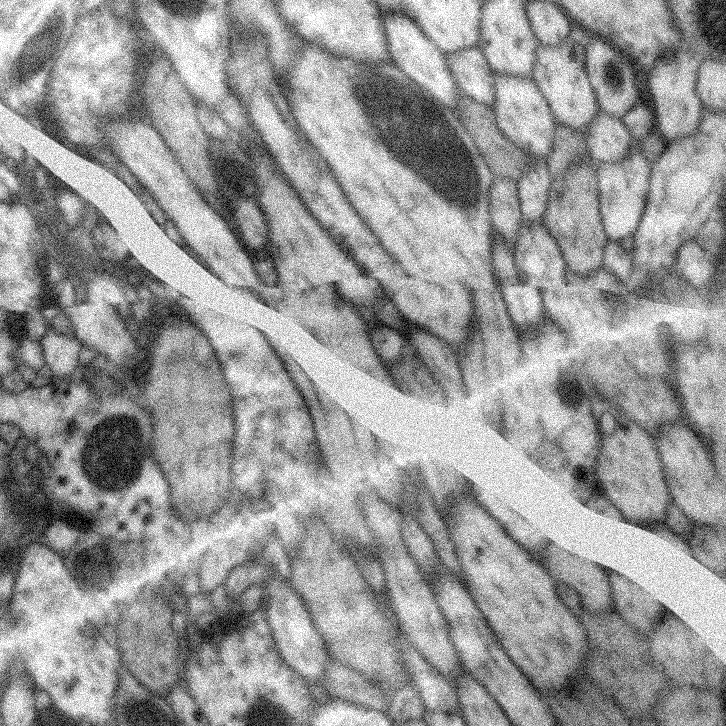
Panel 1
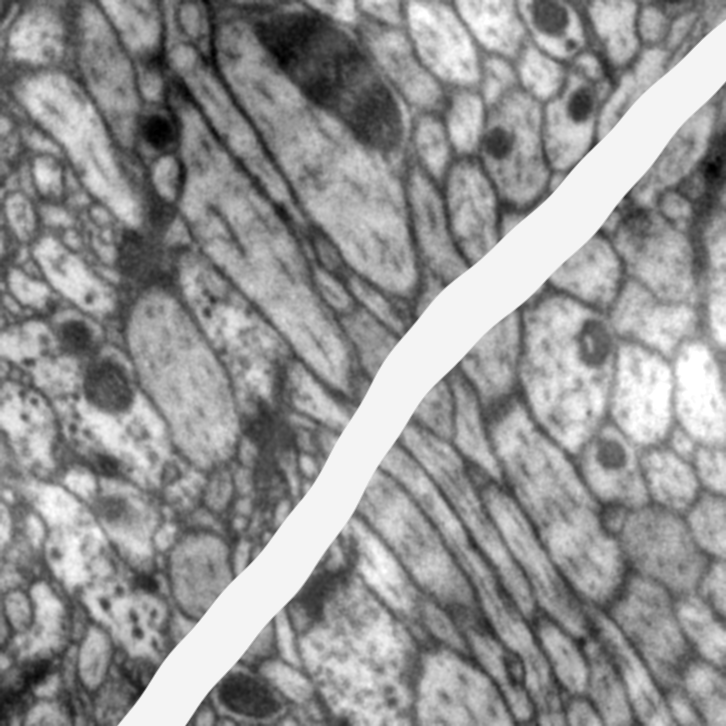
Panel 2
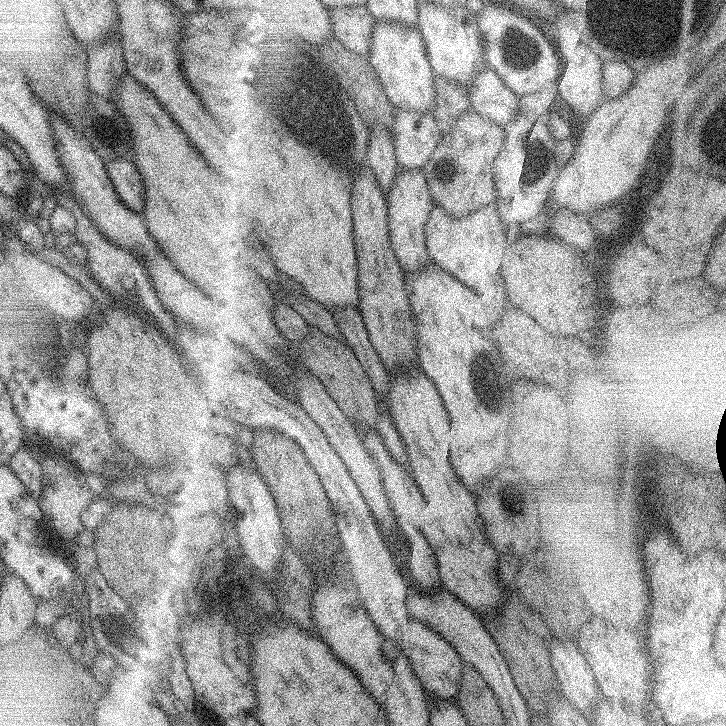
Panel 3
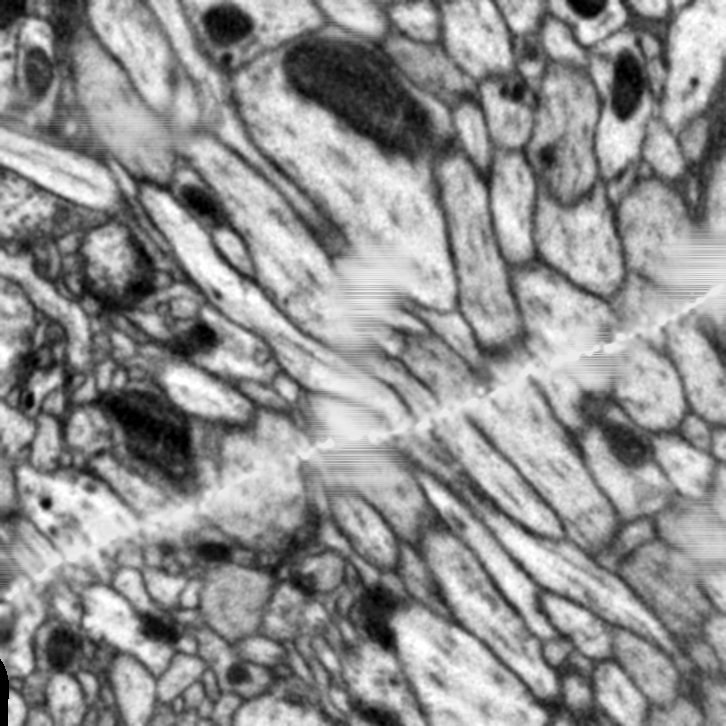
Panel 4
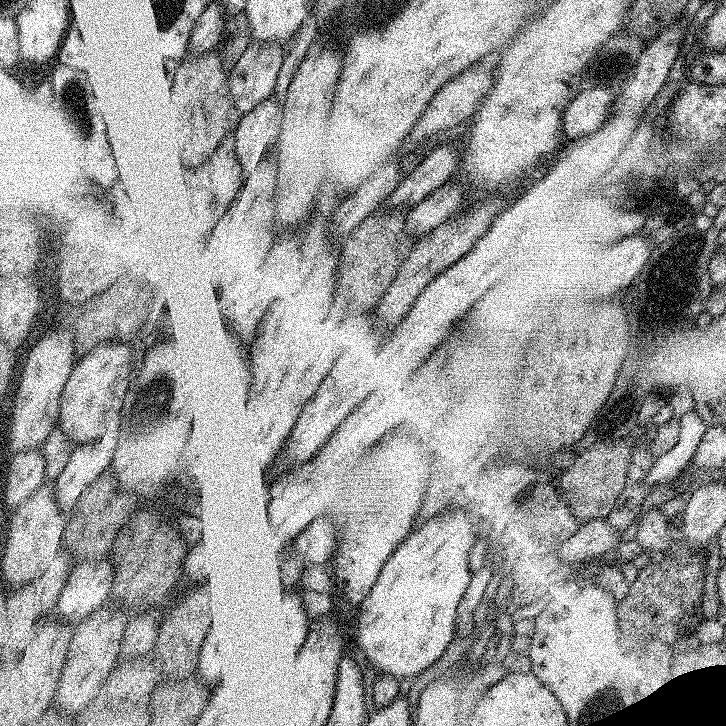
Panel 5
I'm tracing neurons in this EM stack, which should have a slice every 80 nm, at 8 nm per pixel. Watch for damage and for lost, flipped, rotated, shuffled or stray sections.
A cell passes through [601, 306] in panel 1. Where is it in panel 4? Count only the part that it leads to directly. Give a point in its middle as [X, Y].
[582, 241]

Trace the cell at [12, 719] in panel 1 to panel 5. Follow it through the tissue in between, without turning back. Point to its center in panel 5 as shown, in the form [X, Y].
[712, 505]

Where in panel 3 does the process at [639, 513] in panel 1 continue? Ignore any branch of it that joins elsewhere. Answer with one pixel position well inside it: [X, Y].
[536, 444]

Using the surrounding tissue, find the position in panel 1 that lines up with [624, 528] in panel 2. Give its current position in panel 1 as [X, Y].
[569, 613]

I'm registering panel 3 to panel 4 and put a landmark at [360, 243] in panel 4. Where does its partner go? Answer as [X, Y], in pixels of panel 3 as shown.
[261, 219]

